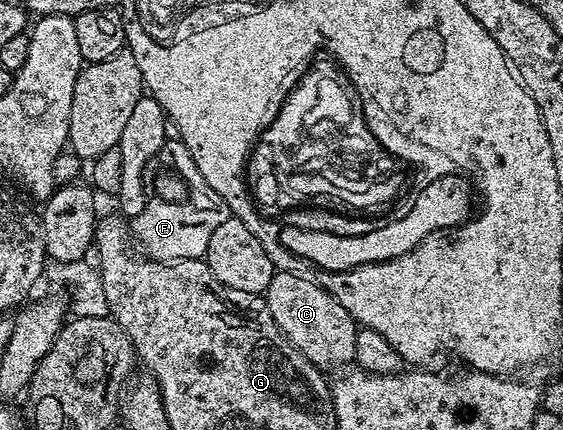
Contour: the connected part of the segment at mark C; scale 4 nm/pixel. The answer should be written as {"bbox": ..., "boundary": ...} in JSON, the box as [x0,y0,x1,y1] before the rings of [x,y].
{"bbox":[265,271,357,371],"boundary":[[[277,271],[265,296],[277,327],[287,336],[289,343],[293,343],[295,350],[309,359],[309,363],[313,363],[321,371],[339,371],[354,362],[357,326],[349,311],[345,311],[345,307],[341,307],[341,303],[337,303],[337,299],[329,295],[329,291],[309,279]]]}

